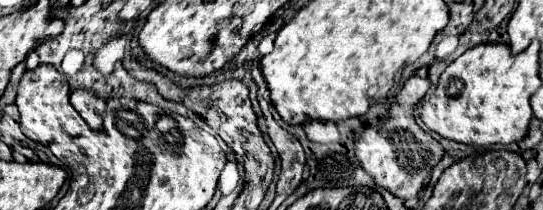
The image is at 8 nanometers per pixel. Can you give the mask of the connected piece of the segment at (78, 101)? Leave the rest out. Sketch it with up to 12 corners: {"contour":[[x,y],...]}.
{"contour":[[87,88],[71,104],[93,130],[101,128],[105,100]]}

